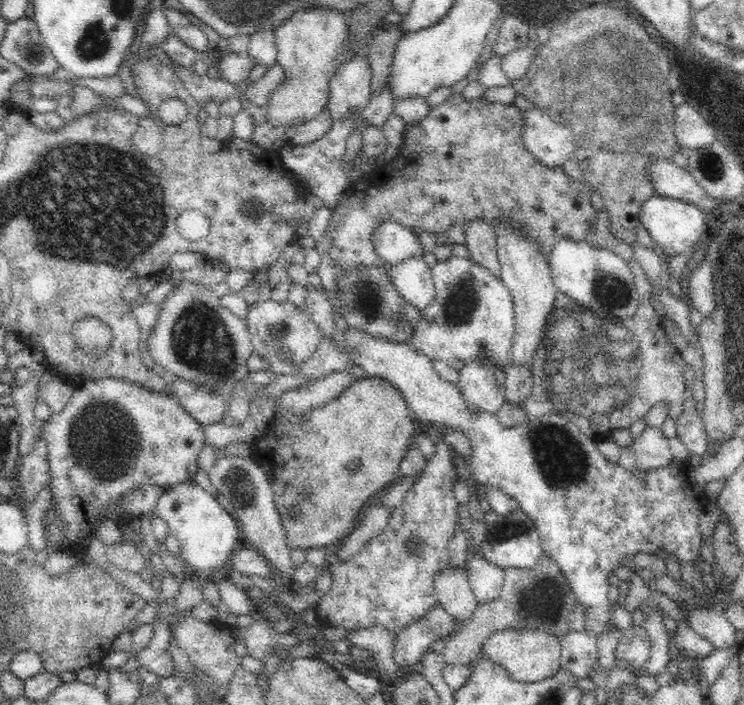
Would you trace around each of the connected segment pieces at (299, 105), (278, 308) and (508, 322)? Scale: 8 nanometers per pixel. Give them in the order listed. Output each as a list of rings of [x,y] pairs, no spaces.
[[[306,5],[295,10],[291,18],[274,29],[276,35],[276,64],[282,65],[288,73],[288,82],[284,82],[270,102],[262,107],[269,109],[271,121],[279,126],[288,121],[297,124],[318,115],[328,100],[329,80],[334,69],[340,64],[337,54],[347,37],[347,12],[338,7],[326,5]]]
[[[270,299],[249,306],[245,323],[255,354],[266,360],[271,365],[272,371],[278,374],[297,372],[298,367],[316,352],[323,340],[321,332],[310,316],[310,311],[306,308],[297,308],[288,300]]]
[[[452,256],[446,262],[437,262],[431,267],[431,272],[435,283],[436,299],[421,313],[420,324],[413,334],[411,348],[422,352],[431,361],[438,359],[450,362],[458,359],[463,363],[481,362],[490,368],[495,365],[502,368],[508,366],[510,348],[514,340],[513,302],[502,280],[490,275],[490,272],[480,267],[478,263],[456,258],[456,256]]]

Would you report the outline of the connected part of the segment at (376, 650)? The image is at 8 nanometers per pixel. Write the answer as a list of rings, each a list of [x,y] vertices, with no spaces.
[[[374,626],[370,630],[350,631],[347,639],[351,647],[366,648],[373,654],[380,675],[384,674],[387,680],[397,681],[400,668],[394,661],[395,639],[389,635],[389,632],[386,632],[381,626]]]

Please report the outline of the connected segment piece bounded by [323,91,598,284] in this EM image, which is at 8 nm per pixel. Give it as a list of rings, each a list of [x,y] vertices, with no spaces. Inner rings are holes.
[[[454,91],[445,102],[431,107],[430,112],[428,112],[420,122],[407,124],[402,146],[392,162],[385,166],[379,166],[376,169],[374,177],[365,177],[351,184],[343,194],[343,197],[336,202],[336,206],[331,209],[332,218],[328,220],[328,226],[326,226],[326,232],[324,232],[323,236],[330,238],[328,253],[330,254],[330,258],[334,261],[338,277],[345,273],[350,273],[355,269],[356,271],[359,269],[366,271],[367,269],[376,267],[376,269],[384,271],[386,281],[392,284],[391,267],[377,256],[373,242],[375,231],[378,231],[383,223],[388,222],[397,223],[415,233],[428,233],[436,236],[439,234],[448,234],[450,228],[454,228],[454,226],[460,226],[460,228],[464,230],[469,223],[474,223],[475,221],[482,221],[482,223],[486,223],[486,225],[490,225],[490,227],[493,228],[500,225],[501,221],[504,221],[504,223],[512,225],[512,229],[518,229],[526,239],[530,239],[530,241],[540,249],[540,254],[544,257],[546,264],[550,263],[551,255],[555,247],[558,245],[558,242],[561,242],[563,239],[570,239],[570,241],[576,243],[586,242],[593,234],[593,227],[597,222],[598,216],[597,208],[594,207],[590,199],[593,192],[592,189],[585,182],[571,180],[571,178],[562,171],[561,166],[544,165],[542,161],[538,160],[538,158],[526,148],[522,132],[524,132],[524,111],[521,111],[518,107],[515,107],[513,104],[490,103],[485,101],[482,96],[466,98],[464,93],[459,91]]]

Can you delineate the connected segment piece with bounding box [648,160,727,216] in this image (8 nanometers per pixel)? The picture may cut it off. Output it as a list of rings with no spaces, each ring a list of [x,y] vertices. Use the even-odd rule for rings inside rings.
[[[652,160],[648,164],[648,173],[660,196],[689,203],[706,216],[718,215],[727,204],[724,199],[710,196],[688,168],[680,167],[672,160]]]

